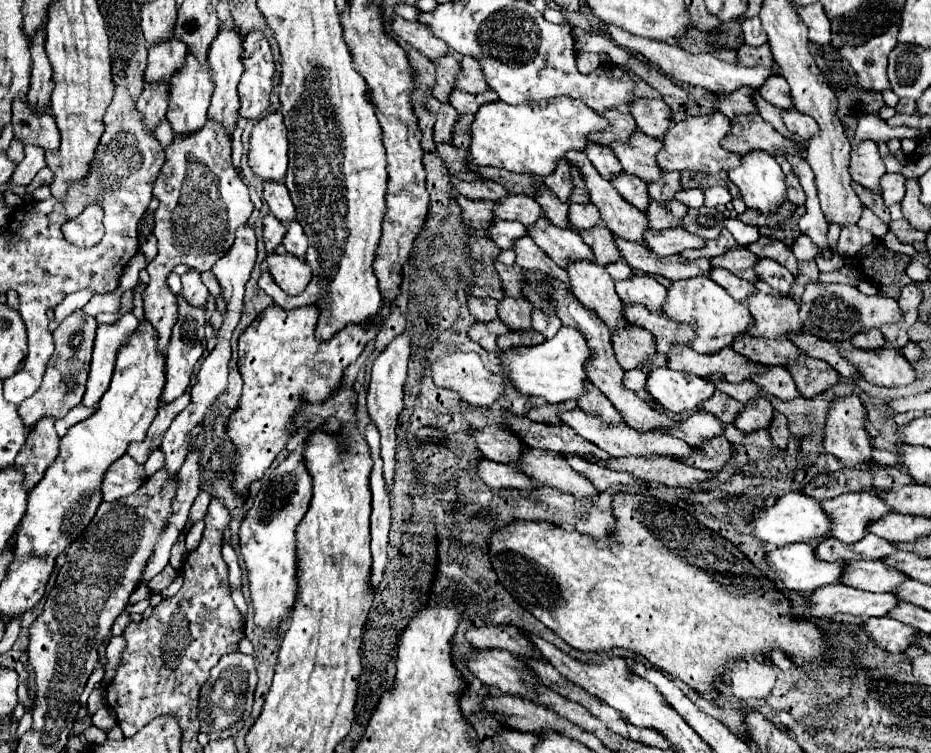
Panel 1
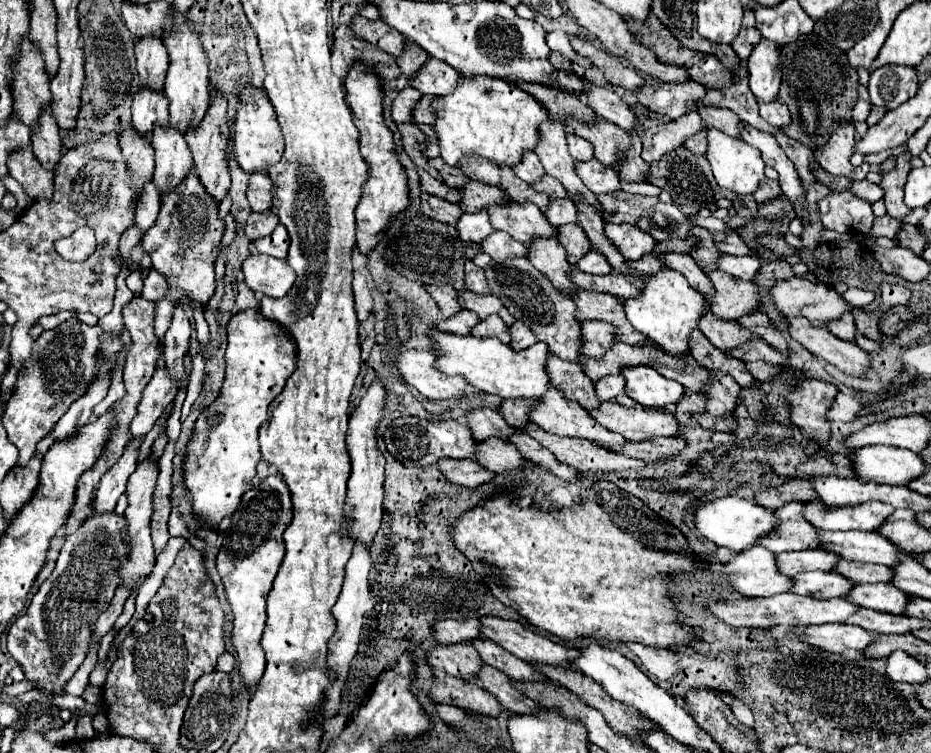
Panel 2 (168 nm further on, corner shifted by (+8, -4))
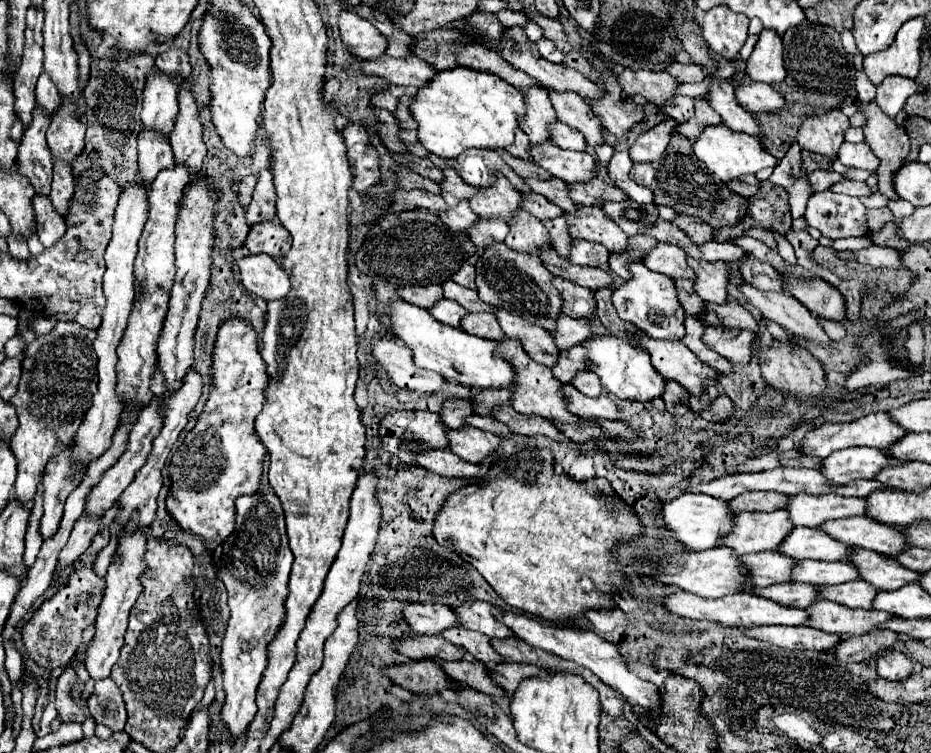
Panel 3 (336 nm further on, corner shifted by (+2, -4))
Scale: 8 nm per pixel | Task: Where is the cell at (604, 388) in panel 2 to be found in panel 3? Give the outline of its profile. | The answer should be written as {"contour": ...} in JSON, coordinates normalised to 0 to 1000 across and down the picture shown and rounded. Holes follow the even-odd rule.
{"contour":[[[620,494],[618,502],[613,505],[613,510],[628,526],[646,526],[648,523],[648,513],[637,494]]]}

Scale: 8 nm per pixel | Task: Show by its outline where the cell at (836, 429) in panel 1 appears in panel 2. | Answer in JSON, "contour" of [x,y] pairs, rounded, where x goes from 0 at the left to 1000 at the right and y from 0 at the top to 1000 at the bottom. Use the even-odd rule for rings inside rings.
{"contour":[[[863,505],[852,521],[845,523],[850,537],[850,558],[865,576],[867,584],[878,587],[882,595],[893,582],[893,560],[888,547],[893,544],[899,513],[884,505]]]}

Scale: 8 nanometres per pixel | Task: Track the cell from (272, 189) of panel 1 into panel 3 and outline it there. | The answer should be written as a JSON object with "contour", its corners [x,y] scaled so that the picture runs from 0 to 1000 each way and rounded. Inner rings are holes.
{"contour":[[[263,234],[261,239],[257,239],[257,244],[255,244],[255,268],[259,274],[265,274],[270,268],[274,242],[276,242],[276,234]]]}

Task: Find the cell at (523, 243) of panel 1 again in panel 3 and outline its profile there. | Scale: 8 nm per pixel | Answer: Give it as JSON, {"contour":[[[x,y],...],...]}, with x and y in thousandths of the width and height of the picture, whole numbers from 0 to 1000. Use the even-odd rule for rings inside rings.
{"contour":[[[515,290],[512,297],[508,297],[508,303],[499,305],[499,311],[512,329],[523,329],[530,321],[540,321],[545,308],[547,300],[540,292],[530,292],[530,290]]]}

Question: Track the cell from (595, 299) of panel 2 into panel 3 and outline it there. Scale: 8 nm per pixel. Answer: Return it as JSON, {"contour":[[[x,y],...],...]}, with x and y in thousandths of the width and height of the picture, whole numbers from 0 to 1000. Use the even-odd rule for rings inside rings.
{"contour":[[[600,367],[594,369],[594,380],[603,388],[605,406],[603,414],[613,422],[633,422],[639,414],[637,388],[633,382],[620,380],[611,372],[603,372]]]}

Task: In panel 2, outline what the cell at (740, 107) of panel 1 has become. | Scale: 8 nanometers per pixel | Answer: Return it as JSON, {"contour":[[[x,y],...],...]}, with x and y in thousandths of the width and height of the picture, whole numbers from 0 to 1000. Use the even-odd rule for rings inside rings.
{"contour":[[[738,109],[738,112],[693,112],[689,120],[684,120],[686,135],[695,141],[701,149],[716,151],[723,159],[738,151],[740,146],[751,146],[749,138],[755,133],[755,127],[762,122],[759,114],[751,109]]]}

